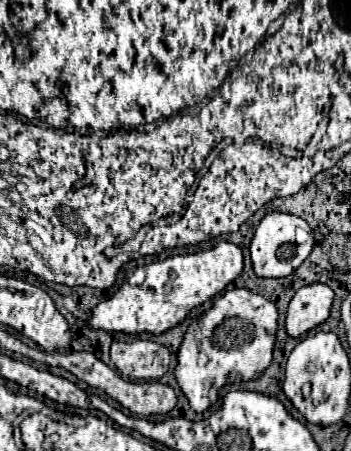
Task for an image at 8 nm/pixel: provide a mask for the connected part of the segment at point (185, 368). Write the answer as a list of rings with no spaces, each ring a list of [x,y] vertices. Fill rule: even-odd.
[[[241,287],[223,291],[213,301],[211,309],[207,309],[197,323],[187,327],[177,351],[177,367],[173,373],[191,409],[197,413],[209,409],[215,391],[229,381],[249,381],[259,377],[271,363],[275,333],[277,307],[269,299]]]

